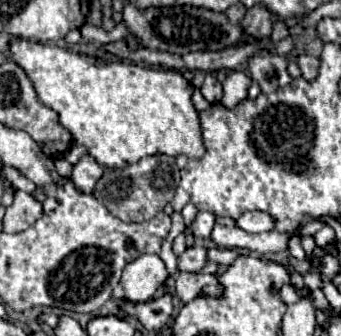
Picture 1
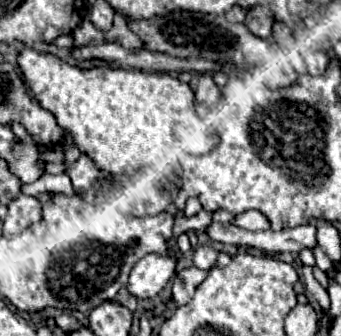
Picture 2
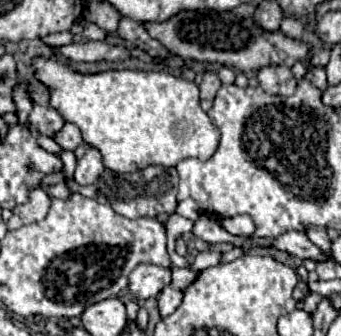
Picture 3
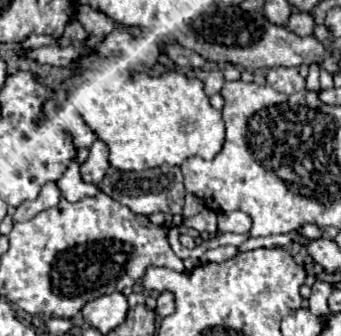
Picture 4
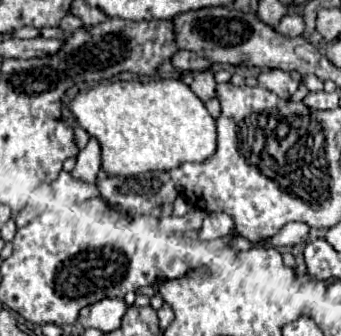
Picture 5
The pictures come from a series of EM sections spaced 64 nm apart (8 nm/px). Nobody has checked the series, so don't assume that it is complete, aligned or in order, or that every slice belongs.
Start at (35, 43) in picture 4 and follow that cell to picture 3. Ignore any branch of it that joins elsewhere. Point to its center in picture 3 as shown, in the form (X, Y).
(62, 39)

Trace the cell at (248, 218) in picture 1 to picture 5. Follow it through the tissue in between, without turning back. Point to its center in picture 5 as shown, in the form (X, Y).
(216, 224)

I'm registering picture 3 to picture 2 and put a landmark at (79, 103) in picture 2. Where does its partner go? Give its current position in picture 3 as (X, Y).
(83, 100)

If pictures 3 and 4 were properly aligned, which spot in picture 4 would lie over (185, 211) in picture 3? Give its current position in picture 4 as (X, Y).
(190, 207)

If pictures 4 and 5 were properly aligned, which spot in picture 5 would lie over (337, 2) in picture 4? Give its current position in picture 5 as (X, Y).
(326, 3)

